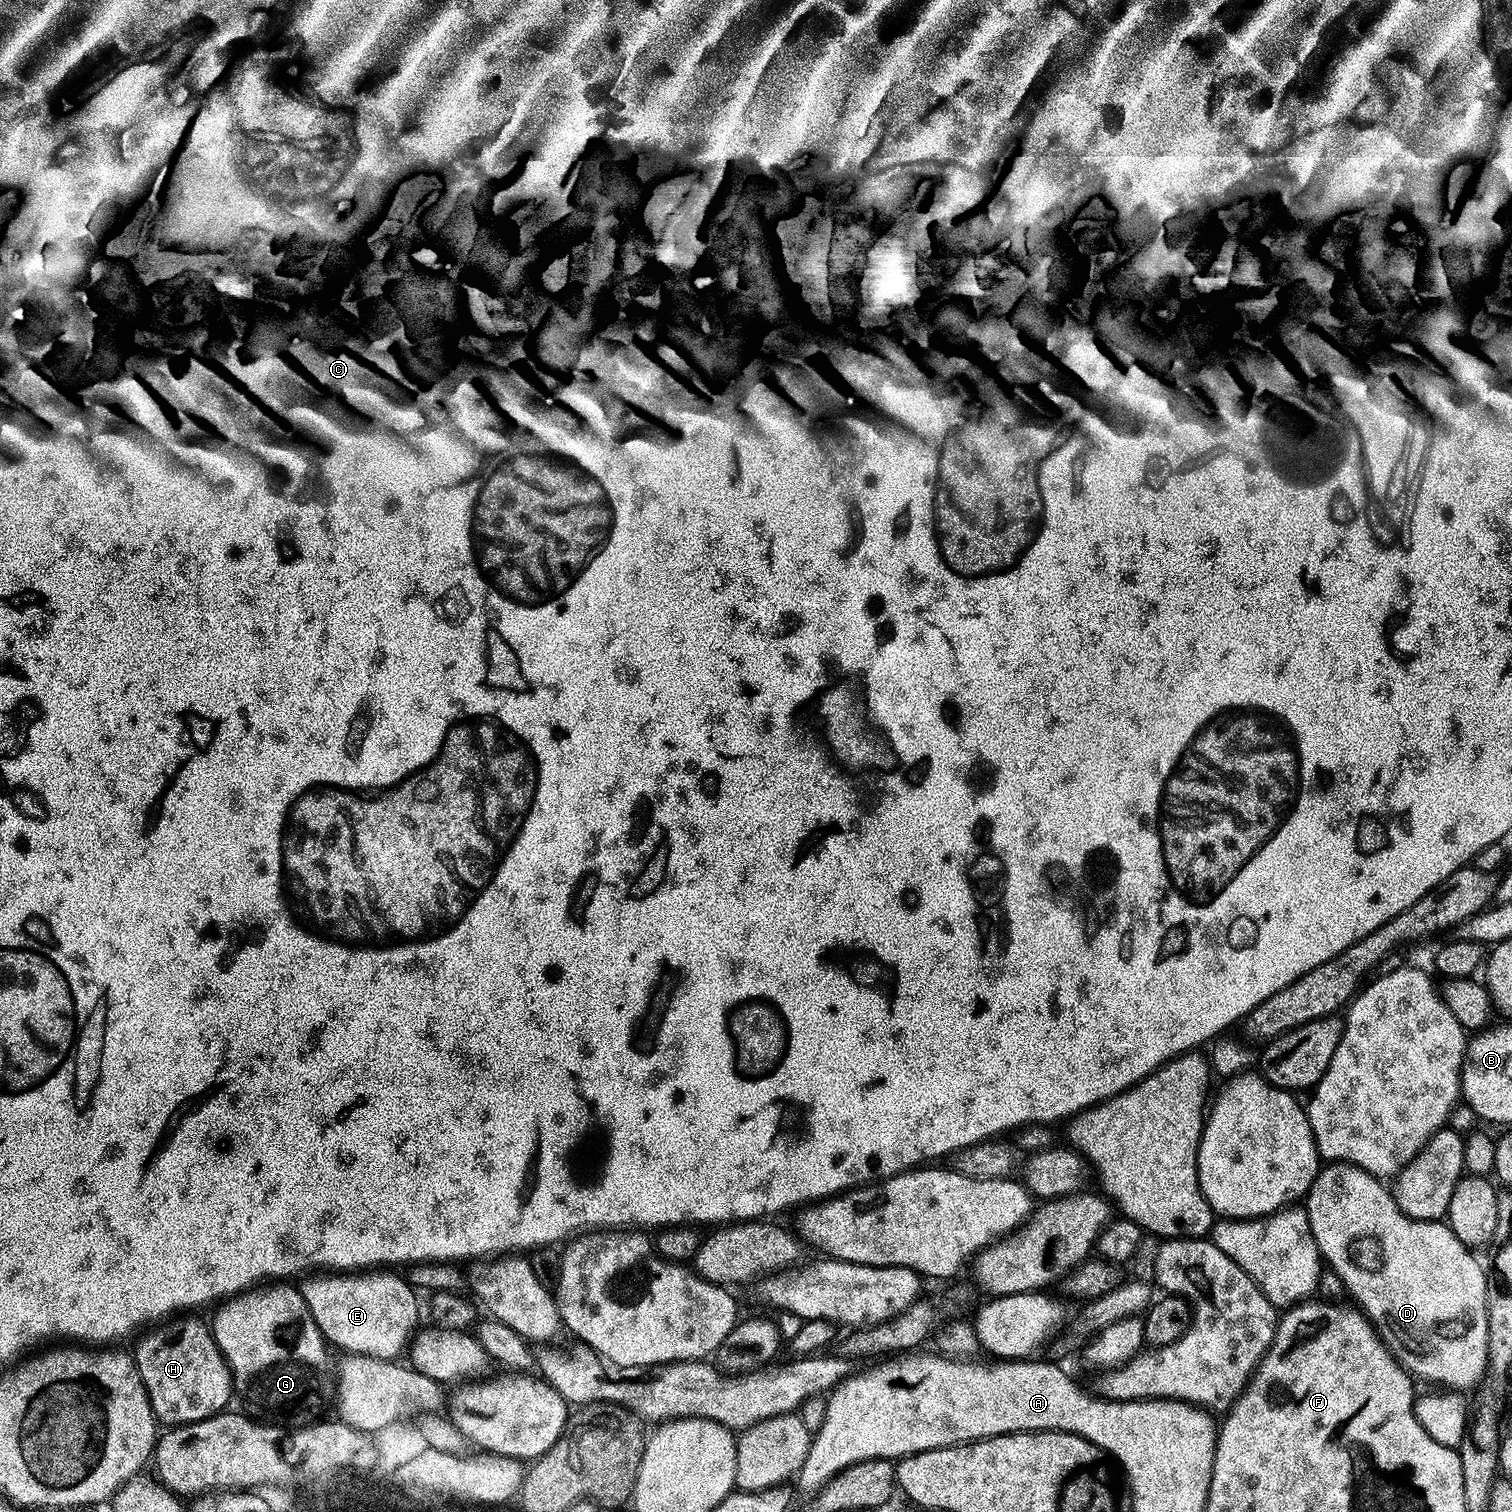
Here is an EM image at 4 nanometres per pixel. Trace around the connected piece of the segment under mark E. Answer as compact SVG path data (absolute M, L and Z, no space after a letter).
M368 1270L363 1274L312 1274L305 1284L299 1285L300 1293L310 1306L318 1330L322 1330L329 1345L345 1348L344 1352L357 1356L372 1356L374 1359L395 1361L405 1355L420 1320L420 1308L416 1305L417 1289L403 1275L395 1276L392 1270Z

